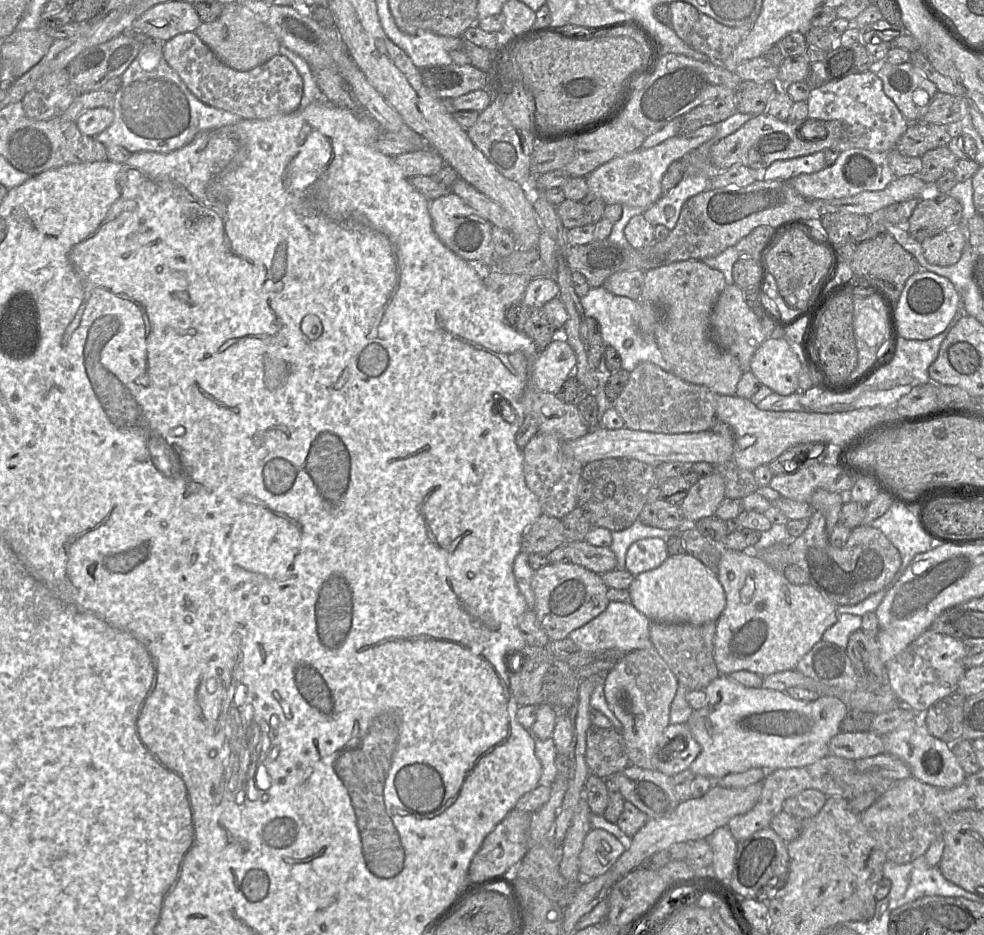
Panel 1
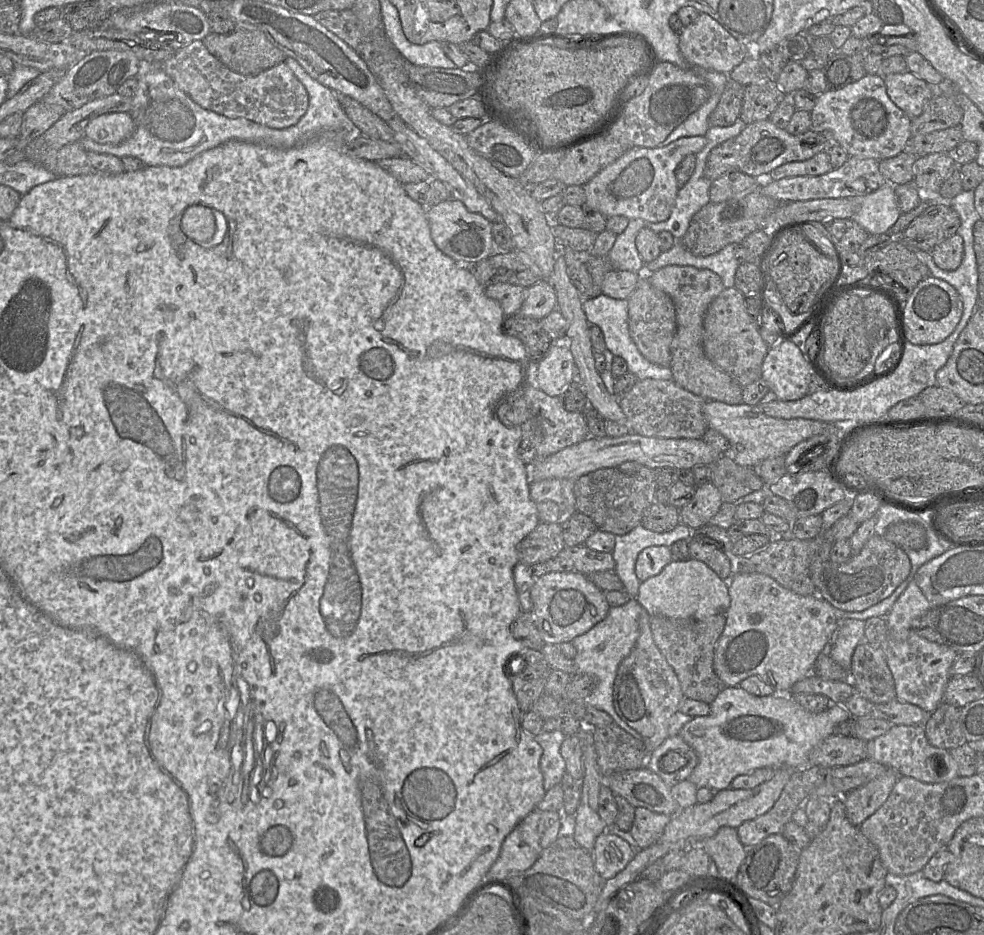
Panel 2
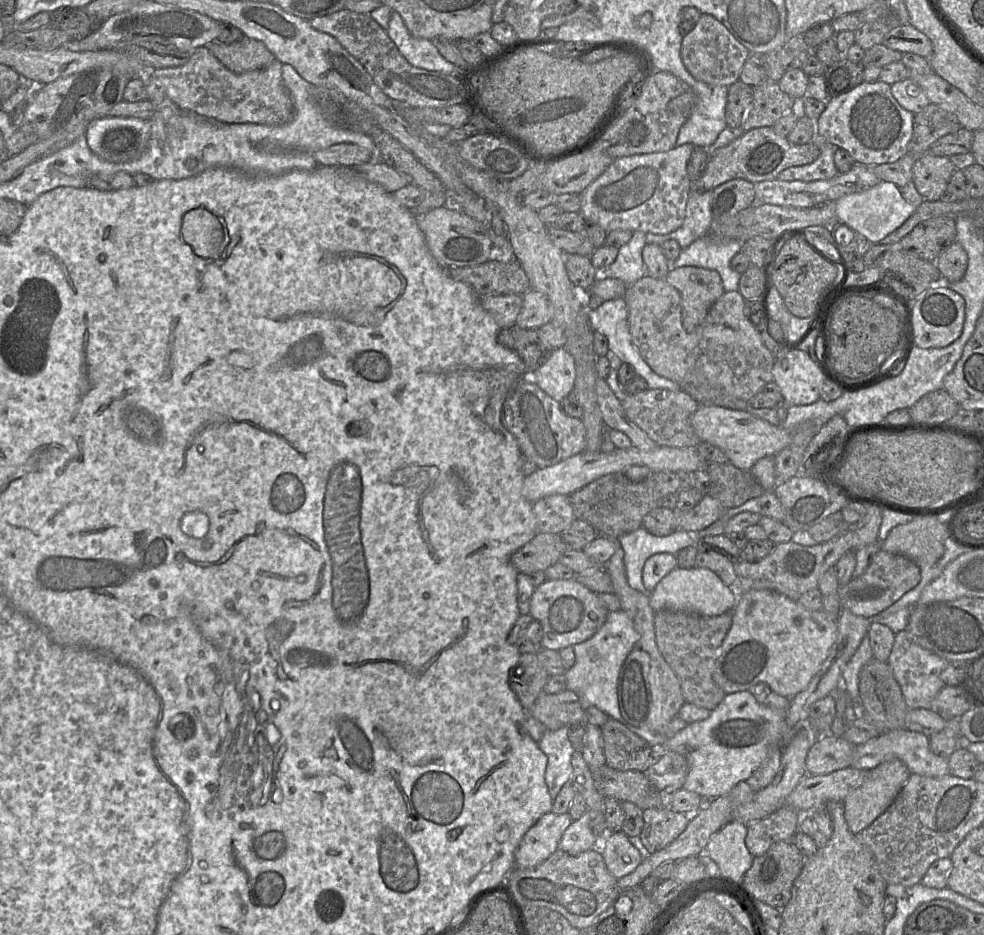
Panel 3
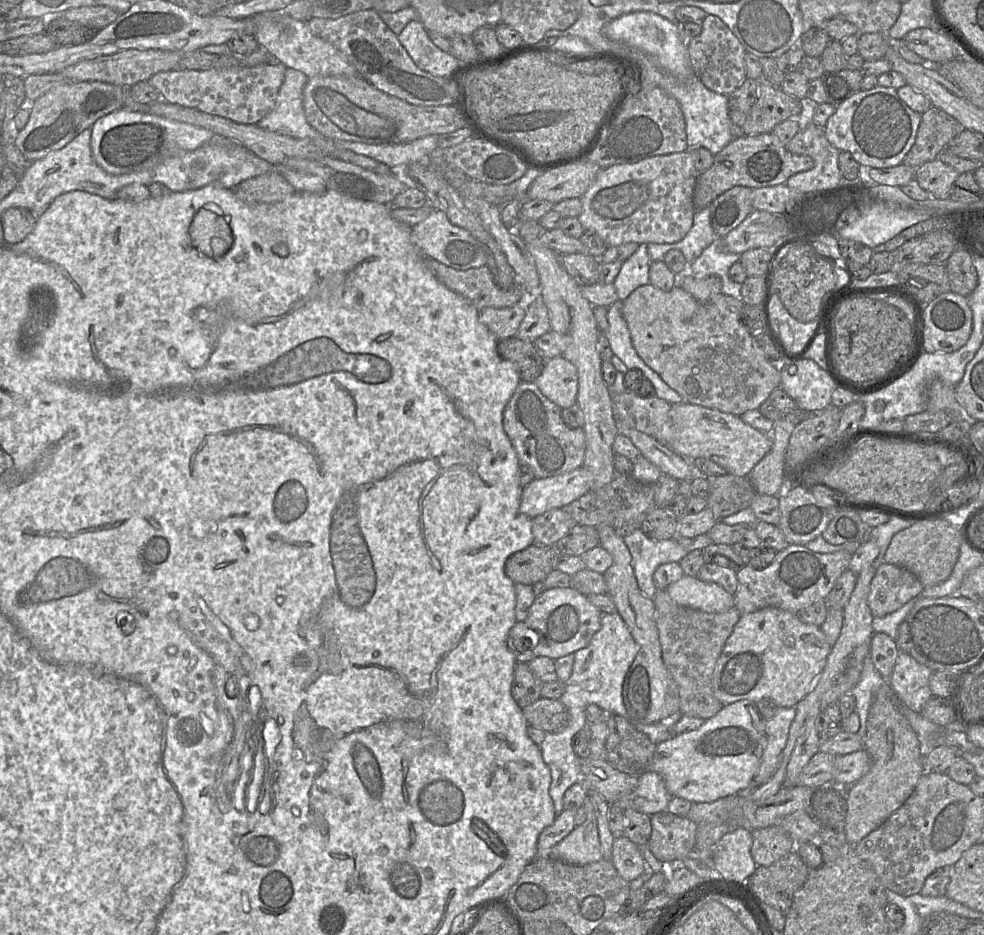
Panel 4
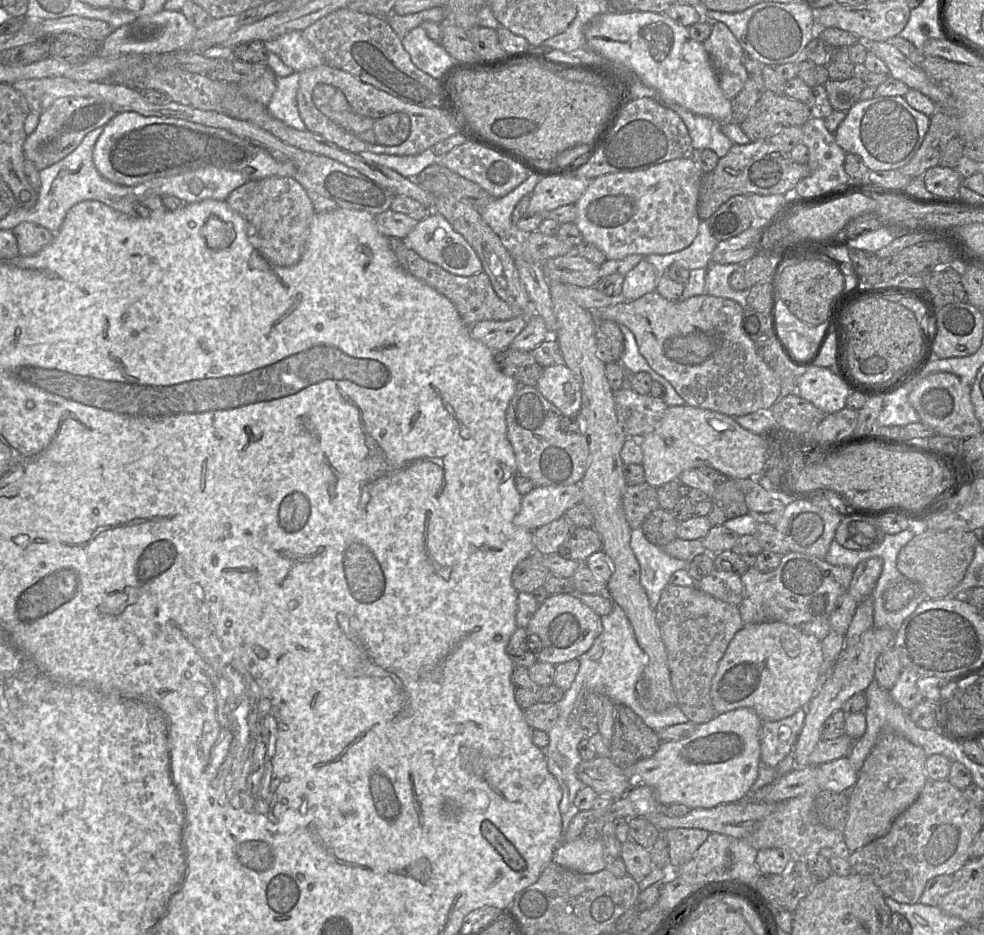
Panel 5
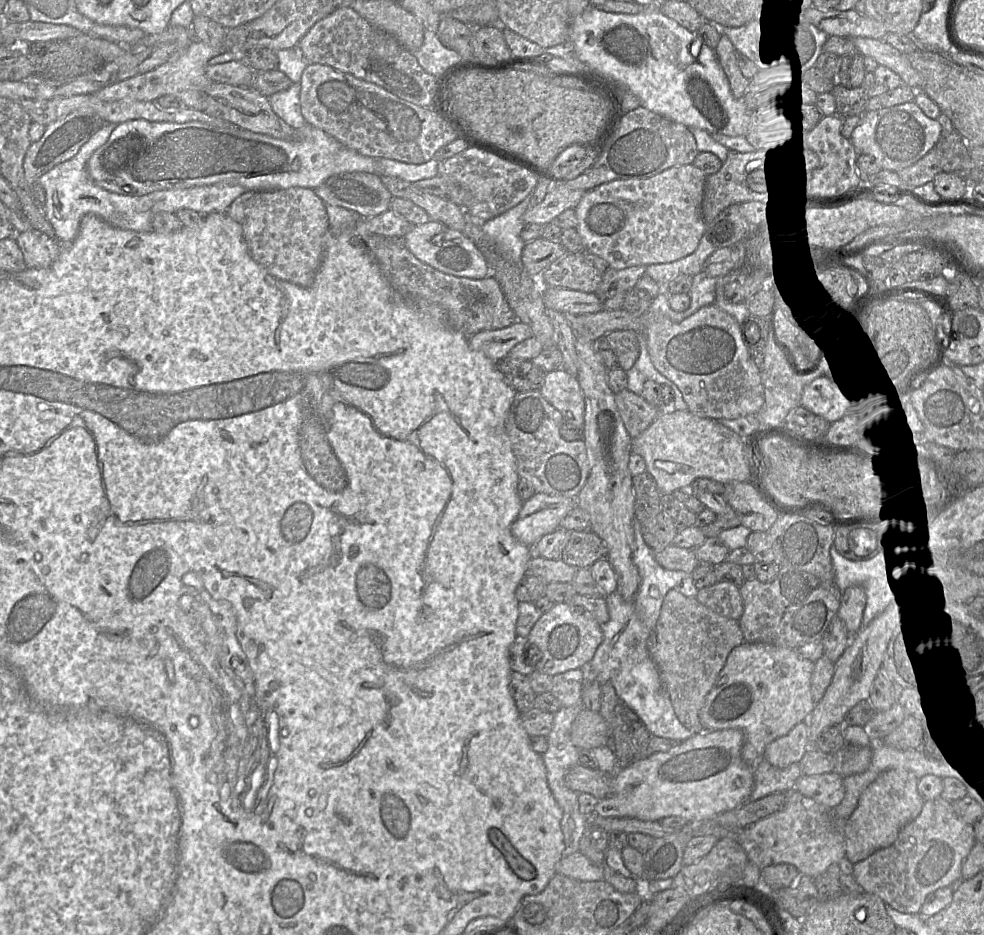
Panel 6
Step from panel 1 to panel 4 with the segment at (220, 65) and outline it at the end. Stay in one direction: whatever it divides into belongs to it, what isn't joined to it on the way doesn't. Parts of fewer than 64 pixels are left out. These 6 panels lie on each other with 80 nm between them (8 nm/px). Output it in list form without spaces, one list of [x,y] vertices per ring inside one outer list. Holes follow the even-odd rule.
[[[277,62],[256,67],[176,69],[158,72],[152,75],[148,82],[167,102],[224,117],[237,123],[257,124],[273,110],[286,68]]]

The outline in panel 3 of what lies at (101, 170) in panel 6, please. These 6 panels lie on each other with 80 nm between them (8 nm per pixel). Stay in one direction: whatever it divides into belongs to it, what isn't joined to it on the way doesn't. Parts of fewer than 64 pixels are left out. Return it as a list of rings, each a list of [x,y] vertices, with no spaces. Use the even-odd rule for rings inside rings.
[[[107,115],[91,121],[84,134],[96,155],[109,162],[127,162],[145,148],[150,137],[150,122]]]

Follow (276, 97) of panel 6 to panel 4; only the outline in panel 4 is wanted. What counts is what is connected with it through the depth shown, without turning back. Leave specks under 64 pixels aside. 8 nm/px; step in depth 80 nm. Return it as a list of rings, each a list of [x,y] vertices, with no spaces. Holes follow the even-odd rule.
[[[286,68],[273,110],[257,125],[260,128],[292,138],[310,141],[328,141],[306,120],[303,90],[308,77],[293,68]]]

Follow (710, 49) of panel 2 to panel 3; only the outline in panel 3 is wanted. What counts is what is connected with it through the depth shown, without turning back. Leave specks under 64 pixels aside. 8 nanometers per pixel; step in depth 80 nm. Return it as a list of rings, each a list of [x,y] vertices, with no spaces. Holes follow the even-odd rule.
[[[701,13],[694,28],[683,36],[681,58],[686,69],[699,81],[713,86],[726,86],[737,82],[749,51],[714,16]]]

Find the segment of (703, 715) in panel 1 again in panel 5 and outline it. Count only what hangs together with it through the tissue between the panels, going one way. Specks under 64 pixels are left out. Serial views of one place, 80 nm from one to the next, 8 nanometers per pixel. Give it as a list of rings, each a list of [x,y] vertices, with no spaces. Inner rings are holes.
[[[749,708],[718,714],[701,724],[688,737],[661,741],[656,753],[627,769],[622,769],[632,785],[653,788],[663,806],[684,804],[690,809],[712,808],[746,799],[758,777],[761,760],[762,721]]]

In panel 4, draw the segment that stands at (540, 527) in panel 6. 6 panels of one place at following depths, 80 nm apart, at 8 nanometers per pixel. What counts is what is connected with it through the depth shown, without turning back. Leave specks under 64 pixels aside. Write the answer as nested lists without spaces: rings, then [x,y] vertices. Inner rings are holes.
[[[583,467],[558,476],[535,478],[522,489],[520,512],[534,519],[549,510],[566,508],[592,485],[592,475]]]

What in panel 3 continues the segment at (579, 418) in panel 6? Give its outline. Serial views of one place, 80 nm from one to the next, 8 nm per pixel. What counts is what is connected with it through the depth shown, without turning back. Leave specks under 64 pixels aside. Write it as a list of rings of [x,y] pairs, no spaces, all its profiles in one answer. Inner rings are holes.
[[[565,348],[547,353],[531,378],[537,386],[554,400],[561,402],[574,389],[576,379],[575,361]]]

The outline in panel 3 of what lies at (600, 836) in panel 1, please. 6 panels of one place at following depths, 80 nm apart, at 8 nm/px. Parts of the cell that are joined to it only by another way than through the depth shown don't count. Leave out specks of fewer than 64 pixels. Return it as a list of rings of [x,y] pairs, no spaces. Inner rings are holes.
[[[622,831],[608,832],[599,840],[597,849],[600,850],[610,874],[616,879],[632,873],[643,859]]]

